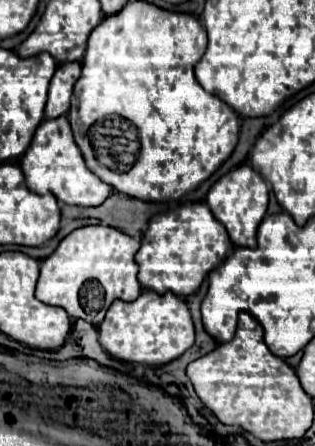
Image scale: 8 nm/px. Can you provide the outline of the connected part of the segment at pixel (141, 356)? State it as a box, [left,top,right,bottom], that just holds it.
[99,290,195,366]

